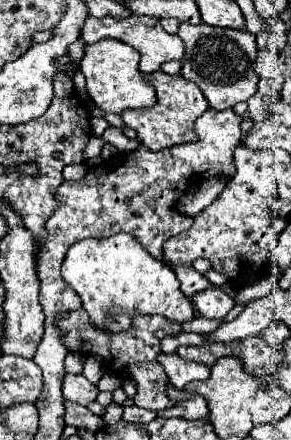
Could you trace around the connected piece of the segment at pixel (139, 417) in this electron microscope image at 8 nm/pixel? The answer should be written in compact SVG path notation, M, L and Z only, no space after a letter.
M127 405L125 413L123 413L123 419L131 421L131 423L151 423L155 417L157 417L155 411L147 411L147 409L141 409L135 405Z

